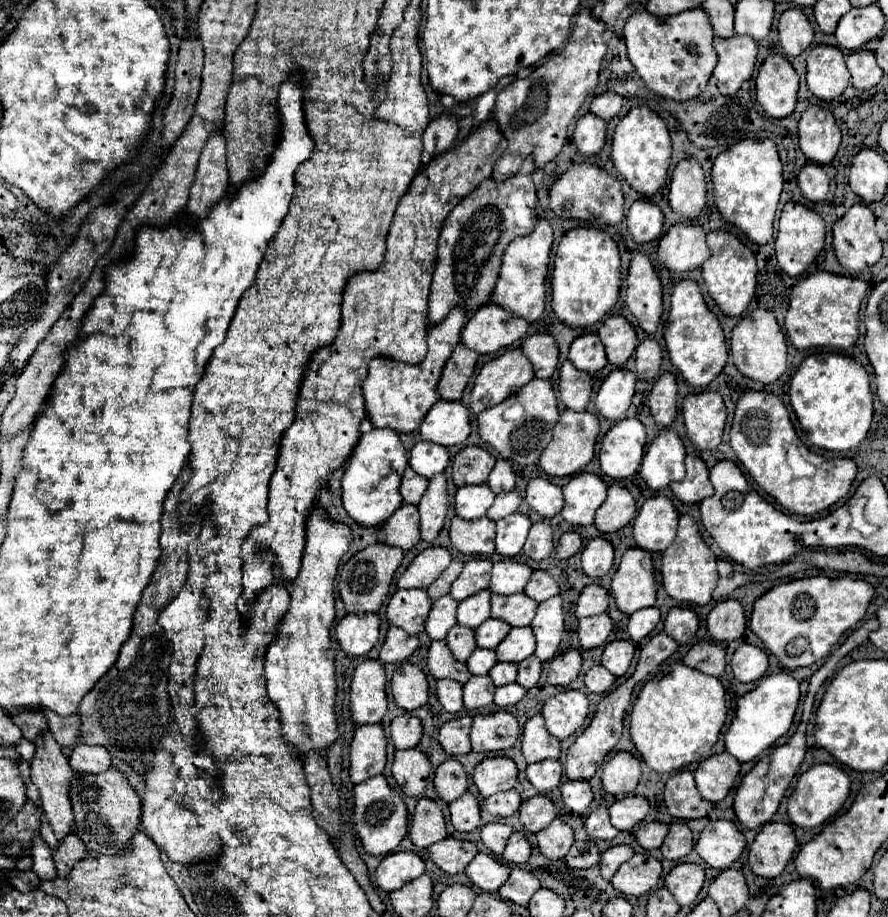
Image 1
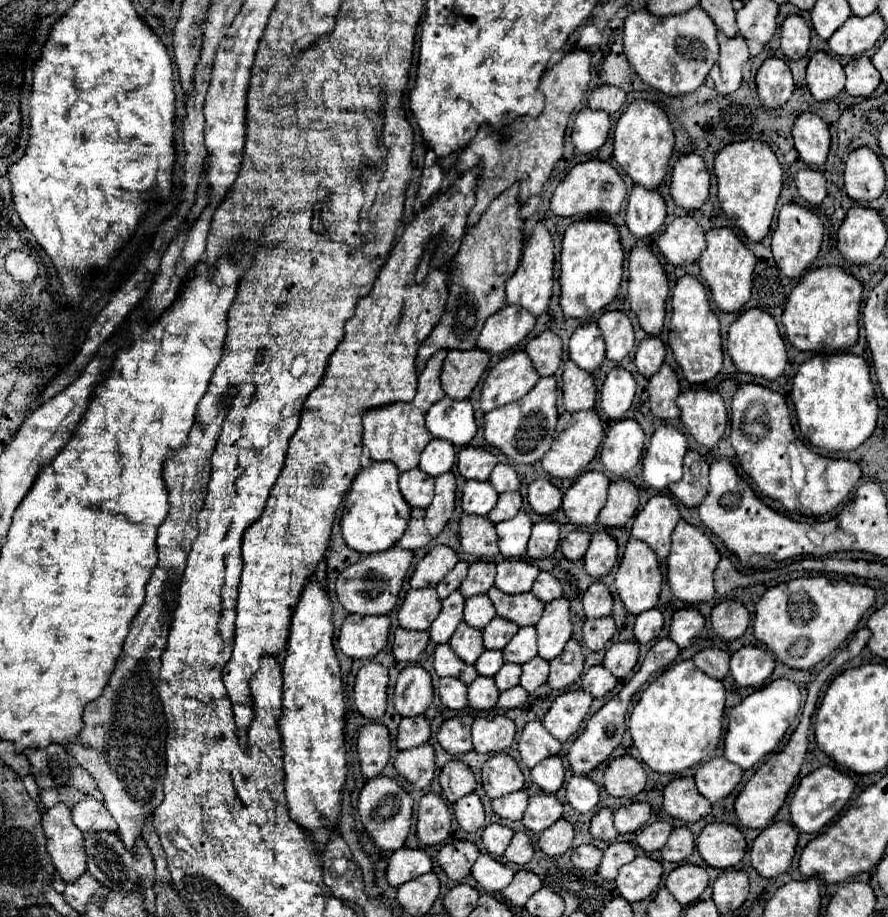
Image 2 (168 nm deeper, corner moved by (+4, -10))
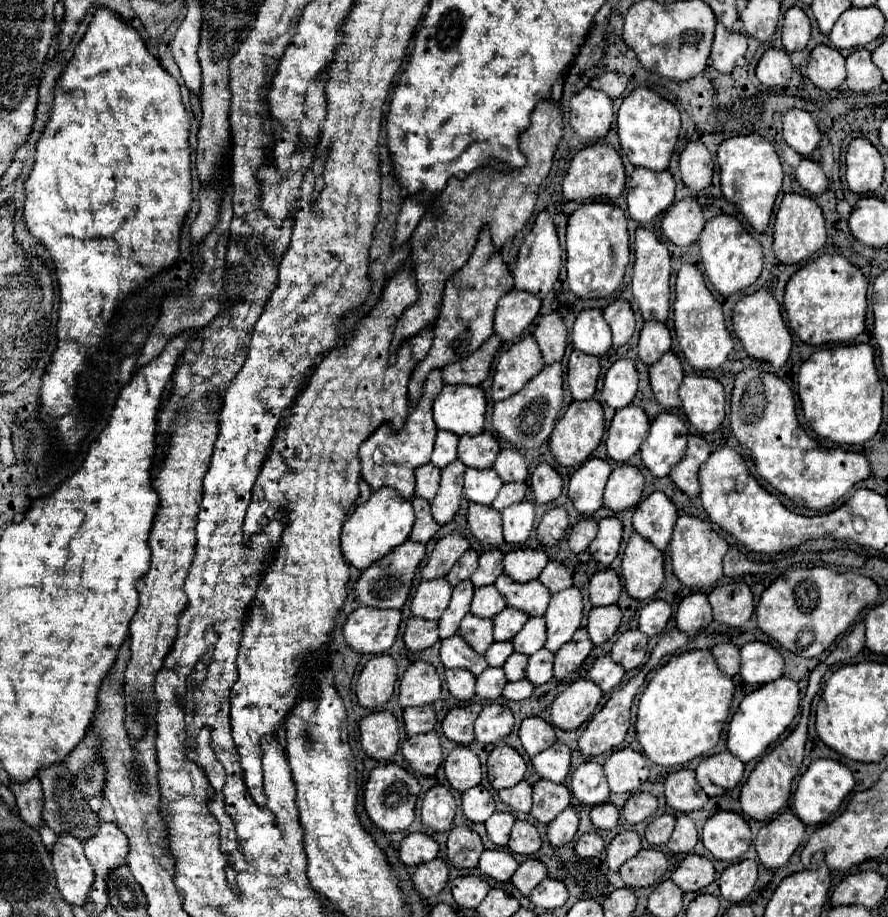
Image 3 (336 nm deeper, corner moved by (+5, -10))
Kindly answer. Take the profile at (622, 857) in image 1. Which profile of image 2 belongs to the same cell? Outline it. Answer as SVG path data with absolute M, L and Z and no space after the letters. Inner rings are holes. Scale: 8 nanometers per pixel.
M619 841L619 843L613 843L605 853L603 853L603 861L599 865L599 875L605 879L605 881L615 881L617 877L617 871L621 865L629 863L635 859L635 849L625 843L625 841Z

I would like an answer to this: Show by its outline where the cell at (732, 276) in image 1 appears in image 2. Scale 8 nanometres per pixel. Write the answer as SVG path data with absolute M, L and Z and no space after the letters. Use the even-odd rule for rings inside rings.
M725 227L725 229L707 231L707 249L701 255L699 265L701 265L701 277L711 289L713 299L721 311L735 313L747 305L753 287L755 255L743 245L743 241L731 229Z

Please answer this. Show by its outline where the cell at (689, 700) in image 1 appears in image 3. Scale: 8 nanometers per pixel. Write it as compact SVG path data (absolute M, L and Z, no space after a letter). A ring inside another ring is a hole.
M710 649L684 651L662 665L638 701L636 733L644 755L664 767L686 765L708 753L720 739L734 695L734 681L714 661Z

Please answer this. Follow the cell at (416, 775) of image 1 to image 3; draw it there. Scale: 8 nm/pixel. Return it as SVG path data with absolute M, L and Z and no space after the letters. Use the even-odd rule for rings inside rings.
M436 731L408 737L406 743L402 745L402 753L410 767L414 769L414 773L418 775L434 775L440 763L444 761L440 737L436 735Z

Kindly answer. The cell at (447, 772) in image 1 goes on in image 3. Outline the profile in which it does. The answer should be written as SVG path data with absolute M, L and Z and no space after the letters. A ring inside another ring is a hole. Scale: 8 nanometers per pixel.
M458 745L456 749L450 751L450 755L444 761L444 769L450 787L456 791L466 791L470 787L476 787L482 779L482 769L476 753L464 745Z

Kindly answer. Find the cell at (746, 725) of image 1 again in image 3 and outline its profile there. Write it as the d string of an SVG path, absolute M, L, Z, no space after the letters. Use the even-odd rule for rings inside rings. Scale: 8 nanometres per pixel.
M780 677L776 681L762 685L756 691L752 691L750 695L746 695L742 699L740 707L736 709L736 713L730 721L728 751L732 755L736 755L742 763L756 759L760 753L764 753L768 749L770 743L774 743L790 727L790 723L794 721L794 717L798 713L798 707L800 707L798 683L788 677Z

